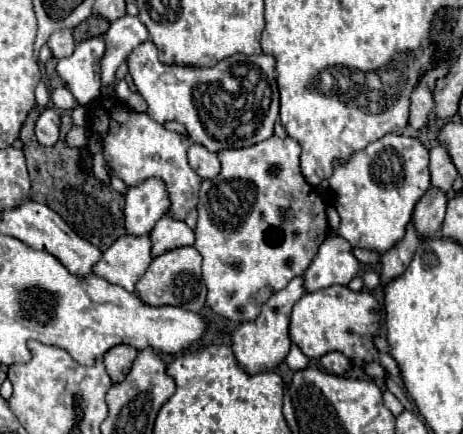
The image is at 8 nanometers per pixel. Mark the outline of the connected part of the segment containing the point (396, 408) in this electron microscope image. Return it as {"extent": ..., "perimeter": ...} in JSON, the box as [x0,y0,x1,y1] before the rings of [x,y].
{"extent":[383,392,405,416],"perimeter":[[[385,392],[385,394],[383,394],[383,400],[385,400],[385,406],[391,410],[393,416],[399,416],[399,414],[405,410],[403,404],[397,400],[397,396],[391,394],[391,392]]]}

